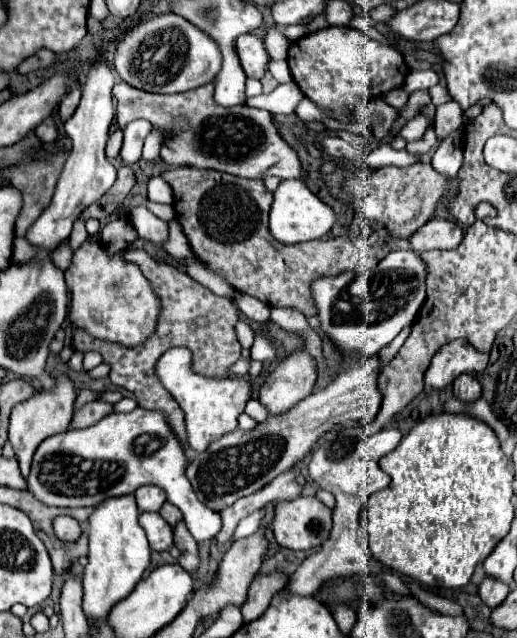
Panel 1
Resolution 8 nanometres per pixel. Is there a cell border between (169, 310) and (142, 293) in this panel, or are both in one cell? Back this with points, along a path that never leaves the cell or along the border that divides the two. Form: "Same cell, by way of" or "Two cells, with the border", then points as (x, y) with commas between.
Two cells, with the border (145, 342), (154, 333), (156, 328), (156, 321), (160, 314), (160, 300), (152, 291), (150, 282), (138, 267), (138, 264), (124, 259)

